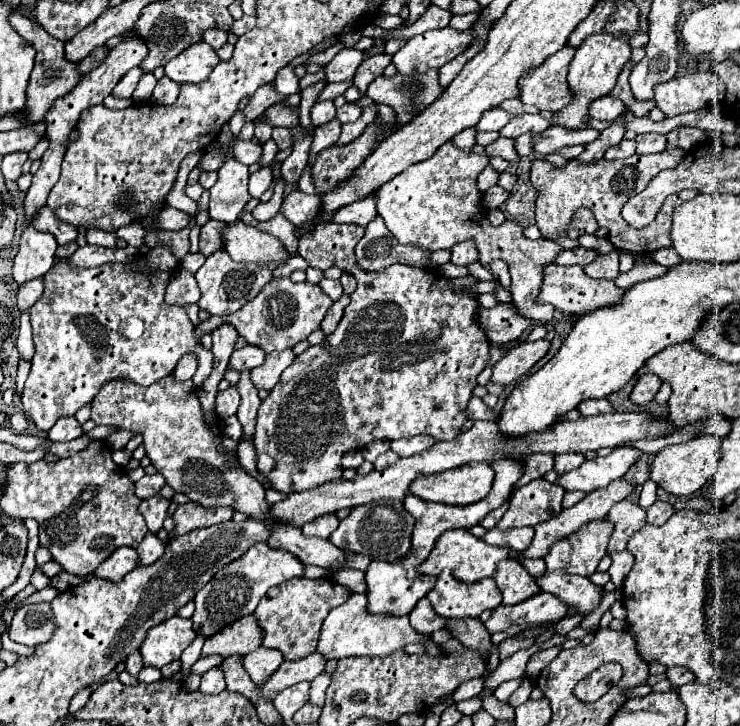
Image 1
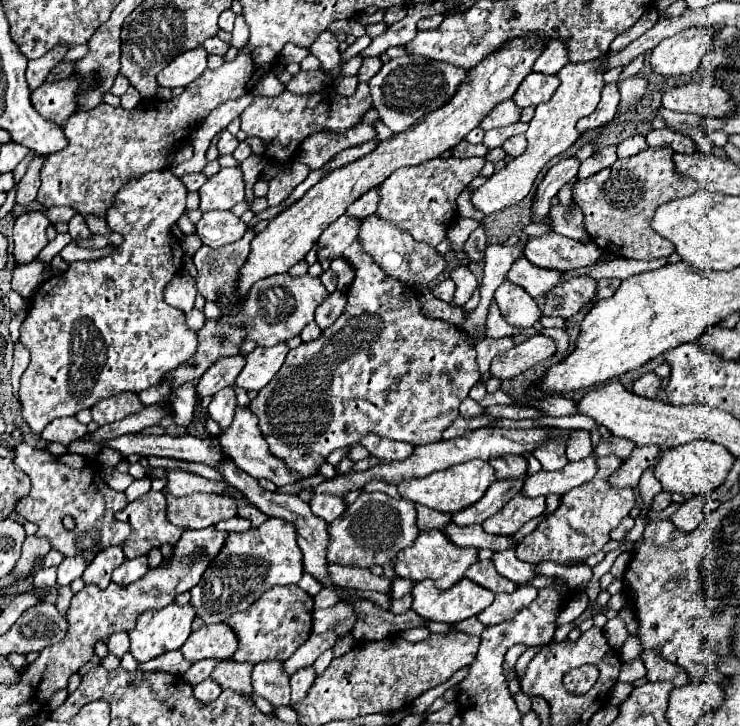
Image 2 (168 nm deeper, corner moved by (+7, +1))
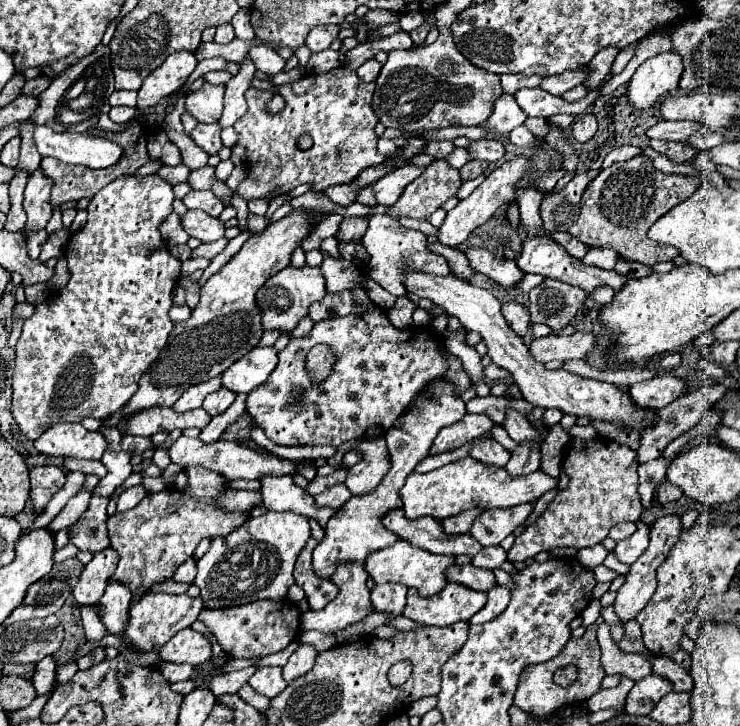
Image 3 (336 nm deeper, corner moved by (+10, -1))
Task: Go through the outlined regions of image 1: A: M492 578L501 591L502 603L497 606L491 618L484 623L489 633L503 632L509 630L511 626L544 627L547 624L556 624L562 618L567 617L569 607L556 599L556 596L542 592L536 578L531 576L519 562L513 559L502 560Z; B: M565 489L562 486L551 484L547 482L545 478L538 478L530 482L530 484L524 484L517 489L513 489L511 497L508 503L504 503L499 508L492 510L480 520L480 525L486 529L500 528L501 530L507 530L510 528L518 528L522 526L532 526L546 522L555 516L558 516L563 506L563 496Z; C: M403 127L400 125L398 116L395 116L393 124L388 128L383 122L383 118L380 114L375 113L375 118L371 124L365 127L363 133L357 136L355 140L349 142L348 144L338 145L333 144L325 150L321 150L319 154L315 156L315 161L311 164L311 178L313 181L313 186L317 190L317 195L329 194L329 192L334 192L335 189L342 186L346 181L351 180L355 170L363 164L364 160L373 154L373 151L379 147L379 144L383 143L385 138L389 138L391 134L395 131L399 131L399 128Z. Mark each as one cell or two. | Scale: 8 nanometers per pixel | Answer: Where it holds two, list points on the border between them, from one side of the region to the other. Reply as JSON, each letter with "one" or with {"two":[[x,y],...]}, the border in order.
{"A":{"two":[[541,592],[529,599],[514,604],[501,603]]},"B":{"two":[[508,503],[502,515],[496,527]]},"C":"one"}

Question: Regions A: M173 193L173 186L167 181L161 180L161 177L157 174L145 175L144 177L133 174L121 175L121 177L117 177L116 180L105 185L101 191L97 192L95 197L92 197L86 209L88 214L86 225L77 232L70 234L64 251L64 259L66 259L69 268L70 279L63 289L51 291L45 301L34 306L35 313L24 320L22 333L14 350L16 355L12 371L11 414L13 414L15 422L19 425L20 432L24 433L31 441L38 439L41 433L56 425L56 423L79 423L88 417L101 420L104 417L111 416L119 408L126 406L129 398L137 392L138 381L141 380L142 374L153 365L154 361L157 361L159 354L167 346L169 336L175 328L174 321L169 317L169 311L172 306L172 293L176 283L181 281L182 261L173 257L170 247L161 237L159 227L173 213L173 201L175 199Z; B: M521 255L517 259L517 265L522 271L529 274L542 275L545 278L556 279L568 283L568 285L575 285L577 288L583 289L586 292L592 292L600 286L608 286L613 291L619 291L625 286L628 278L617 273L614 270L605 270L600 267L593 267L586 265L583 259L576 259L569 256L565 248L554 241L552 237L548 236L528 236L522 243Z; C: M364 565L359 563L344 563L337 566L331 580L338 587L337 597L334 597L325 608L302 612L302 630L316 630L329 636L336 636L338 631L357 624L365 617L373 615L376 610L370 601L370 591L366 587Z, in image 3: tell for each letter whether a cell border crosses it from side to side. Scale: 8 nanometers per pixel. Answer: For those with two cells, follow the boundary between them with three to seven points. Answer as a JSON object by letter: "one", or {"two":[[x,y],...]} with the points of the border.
{"A":"one","B":"one","C":"one"}

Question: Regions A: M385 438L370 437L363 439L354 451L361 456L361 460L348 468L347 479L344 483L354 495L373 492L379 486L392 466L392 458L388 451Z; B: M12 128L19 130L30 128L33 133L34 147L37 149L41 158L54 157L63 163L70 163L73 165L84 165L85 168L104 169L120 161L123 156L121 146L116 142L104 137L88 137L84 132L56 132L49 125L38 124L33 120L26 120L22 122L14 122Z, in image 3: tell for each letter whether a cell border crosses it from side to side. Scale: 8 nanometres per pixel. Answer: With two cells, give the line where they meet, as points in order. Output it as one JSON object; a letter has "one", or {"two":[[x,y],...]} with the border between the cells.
{"A":"one","B":"one"}

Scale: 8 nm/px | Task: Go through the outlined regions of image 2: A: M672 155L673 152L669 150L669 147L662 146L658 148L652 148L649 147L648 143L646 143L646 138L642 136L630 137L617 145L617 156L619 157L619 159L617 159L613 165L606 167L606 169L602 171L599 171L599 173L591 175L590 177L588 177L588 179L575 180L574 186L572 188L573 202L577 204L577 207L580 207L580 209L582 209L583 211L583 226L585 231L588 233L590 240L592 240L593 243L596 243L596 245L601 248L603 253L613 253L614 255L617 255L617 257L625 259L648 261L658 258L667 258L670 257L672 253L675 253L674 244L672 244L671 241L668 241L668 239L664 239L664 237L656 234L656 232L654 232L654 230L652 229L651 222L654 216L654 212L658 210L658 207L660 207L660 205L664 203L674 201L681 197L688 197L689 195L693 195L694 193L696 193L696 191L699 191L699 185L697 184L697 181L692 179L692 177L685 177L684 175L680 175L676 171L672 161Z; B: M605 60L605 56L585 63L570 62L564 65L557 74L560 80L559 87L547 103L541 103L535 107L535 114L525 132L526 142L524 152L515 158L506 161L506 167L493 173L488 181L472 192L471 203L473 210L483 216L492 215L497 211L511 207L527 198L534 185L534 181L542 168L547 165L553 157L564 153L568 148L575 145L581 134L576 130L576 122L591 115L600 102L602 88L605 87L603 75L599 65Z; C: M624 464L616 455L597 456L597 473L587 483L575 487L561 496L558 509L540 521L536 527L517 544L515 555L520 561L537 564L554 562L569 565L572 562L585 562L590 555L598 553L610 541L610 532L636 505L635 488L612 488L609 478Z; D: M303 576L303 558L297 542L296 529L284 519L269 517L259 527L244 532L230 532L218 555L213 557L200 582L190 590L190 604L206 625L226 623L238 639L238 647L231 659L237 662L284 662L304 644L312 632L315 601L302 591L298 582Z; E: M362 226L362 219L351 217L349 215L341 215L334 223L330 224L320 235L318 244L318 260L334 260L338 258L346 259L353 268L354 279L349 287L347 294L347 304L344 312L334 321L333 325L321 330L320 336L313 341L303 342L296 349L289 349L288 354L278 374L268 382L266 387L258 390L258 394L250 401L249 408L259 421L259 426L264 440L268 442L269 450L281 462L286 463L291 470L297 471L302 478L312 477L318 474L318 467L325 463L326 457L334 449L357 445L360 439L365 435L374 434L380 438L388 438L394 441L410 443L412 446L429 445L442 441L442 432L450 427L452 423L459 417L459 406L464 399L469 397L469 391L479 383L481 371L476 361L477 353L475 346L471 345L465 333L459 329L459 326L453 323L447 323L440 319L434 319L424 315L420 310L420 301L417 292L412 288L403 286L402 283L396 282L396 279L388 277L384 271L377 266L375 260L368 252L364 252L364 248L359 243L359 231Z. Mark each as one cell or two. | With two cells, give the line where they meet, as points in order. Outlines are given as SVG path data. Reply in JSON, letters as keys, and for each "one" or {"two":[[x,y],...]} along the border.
{"A":{"two":[[649,147],[631,156],[619,158]]},"B":"one","C":"one","D":{"two":[[296,585],[276,585],[269,588],[245,609],[234,612],[223,622]]},"E":"one"}

